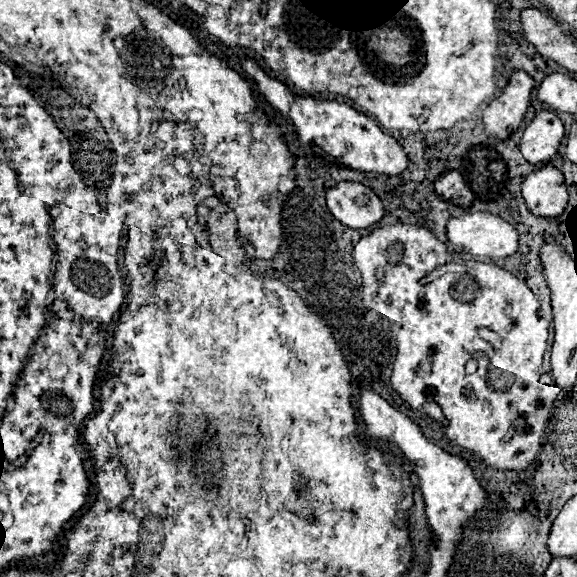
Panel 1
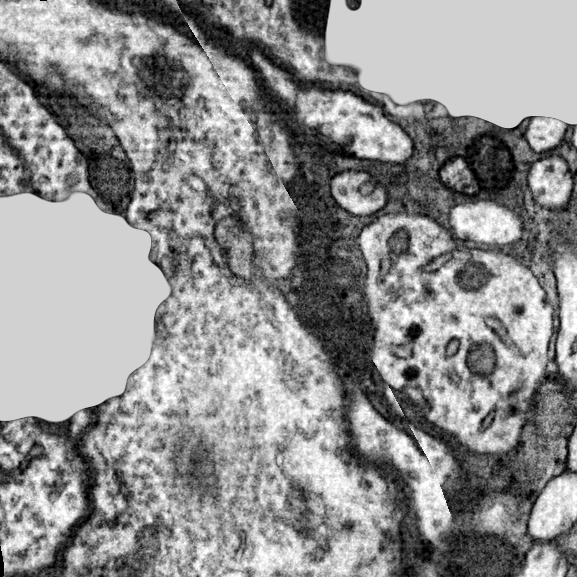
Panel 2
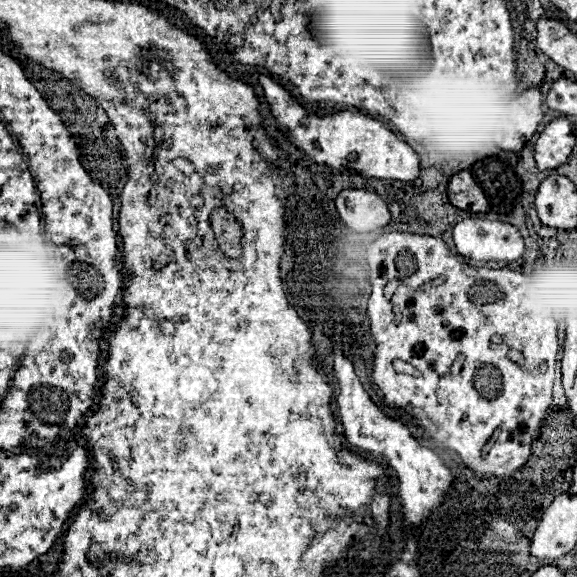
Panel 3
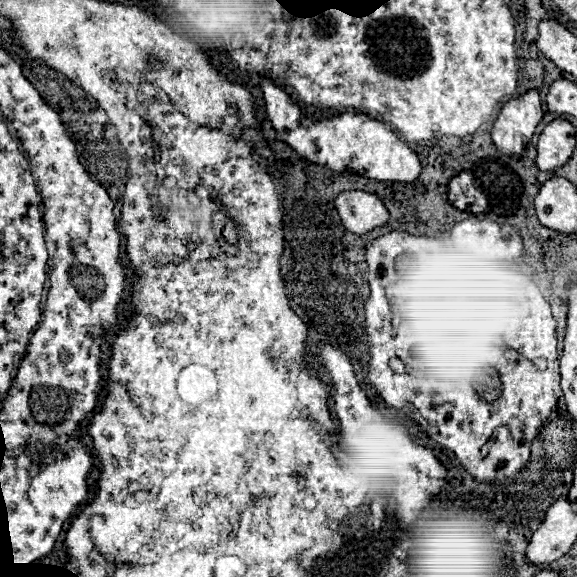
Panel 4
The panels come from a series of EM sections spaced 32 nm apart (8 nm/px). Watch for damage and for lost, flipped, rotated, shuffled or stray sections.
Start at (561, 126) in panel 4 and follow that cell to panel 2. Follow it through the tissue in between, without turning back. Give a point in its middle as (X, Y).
(548, 125)

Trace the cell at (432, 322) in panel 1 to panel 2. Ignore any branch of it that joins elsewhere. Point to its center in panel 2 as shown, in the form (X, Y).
(488, 377)

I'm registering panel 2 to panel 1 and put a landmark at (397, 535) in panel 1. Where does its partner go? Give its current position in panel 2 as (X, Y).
(392, 548)

